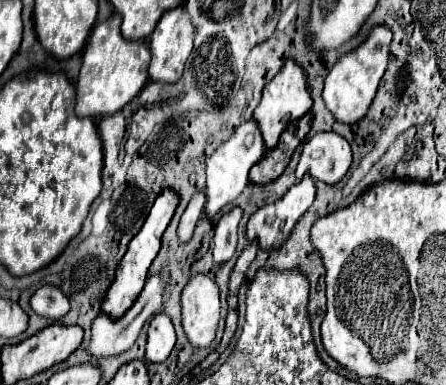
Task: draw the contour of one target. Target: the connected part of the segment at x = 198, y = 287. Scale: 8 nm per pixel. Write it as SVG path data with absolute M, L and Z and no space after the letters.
M195 275L181 293L181 323L195 349L207 349L217 335L219 287L207 275Z

